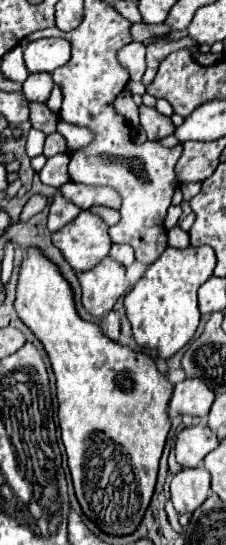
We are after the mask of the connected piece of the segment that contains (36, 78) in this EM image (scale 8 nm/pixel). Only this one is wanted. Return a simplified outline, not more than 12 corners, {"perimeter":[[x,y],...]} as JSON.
{"perimeter":[[29,74],[23,94],[29,102],[47,102],[53,78]]}

